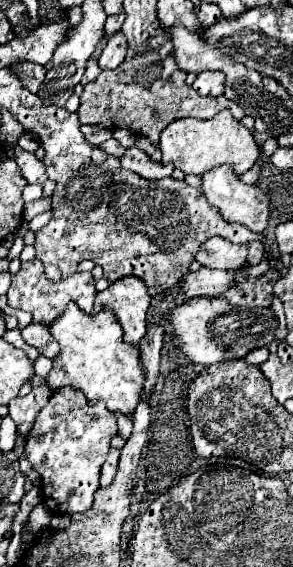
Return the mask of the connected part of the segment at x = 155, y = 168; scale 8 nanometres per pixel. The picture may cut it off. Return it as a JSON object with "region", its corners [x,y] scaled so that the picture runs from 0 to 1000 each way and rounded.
{"region":[[[444,259],[410,284],[416,284],[416,295],[423,295],[423,298],[457,302],[457,305],[471,305],[478,312],[491,312],[491,316],[505,316],[505,319],[532,319],[532,316],[546,316],[546,312],[573,312],[573,309],[587,309],[587,302],[594,302],[594,291],[560,291],[560,287],[526,284],[526,280],[512,280],[512,277],[505,277],[485,263],[471,263],[471,259]]]}

